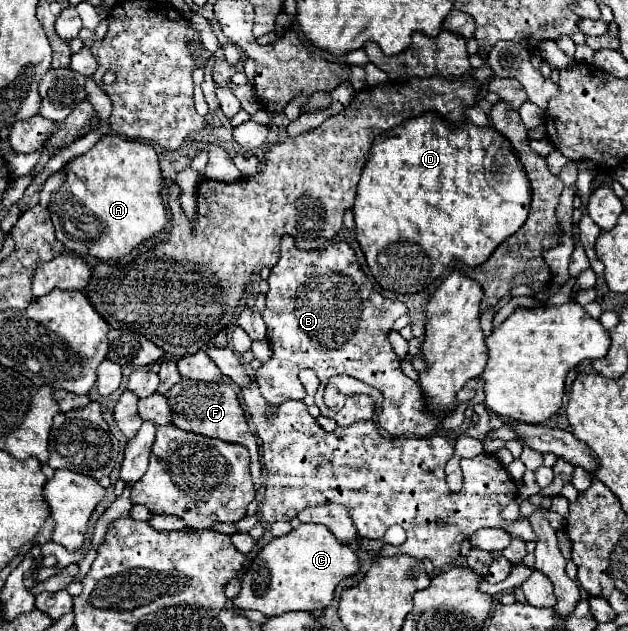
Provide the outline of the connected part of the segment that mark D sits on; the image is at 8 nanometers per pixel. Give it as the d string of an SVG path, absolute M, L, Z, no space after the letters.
M435 114L411 118L375 138L357 188L353 216L355 238L375 282L383 290L397 294L421 292L433 284L451 262L475 268L483 264L505 238L523 226L529 214L529 202L507 202L507 198L499 198L499 194L487 186L483 154L487 154L491 138L495 138L495 130L491 126L479 128L465 122L461 128L451 128Z

